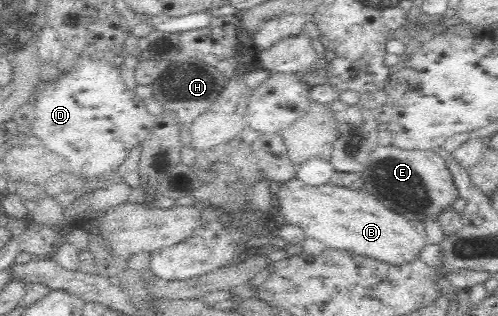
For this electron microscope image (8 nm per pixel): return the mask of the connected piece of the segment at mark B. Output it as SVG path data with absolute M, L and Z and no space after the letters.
M292 178L282 184L280 191L275 195L274 203L278 204L280 212L288 224L299 226L304 230L306 238L316 238L326 249L343 251L356 257L360 256L400 267L420 260L423 250L429 245L425 223L398 216L397 212L384 208L376 198L372 198L370 194L366 194L362 190L354 192L354 190L342 186L336 188L332 184L308 186L300 179Z

